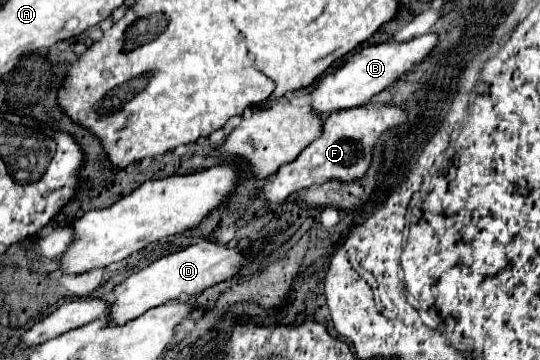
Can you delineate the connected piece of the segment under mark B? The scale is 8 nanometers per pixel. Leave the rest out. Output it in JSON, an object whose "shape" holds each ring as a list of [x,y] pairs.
{"shape":[[[425,33],[409,41],[385,41],[379,45],[363,47],[361,51],[353,53],[345,61],[345,65],[341,65],[335,73],[327,73],[317,81],[311,93],[313,109],[317,113],[329,115],[339,109],[349,109],[349,107],[369,103],[377,93],[381,93],[383,89],[393,85],[397,79],[407,75],[417,63],[425,61],[431,55],[431,51],[437,47],[437,41],[439,41],[437,33]]]}

